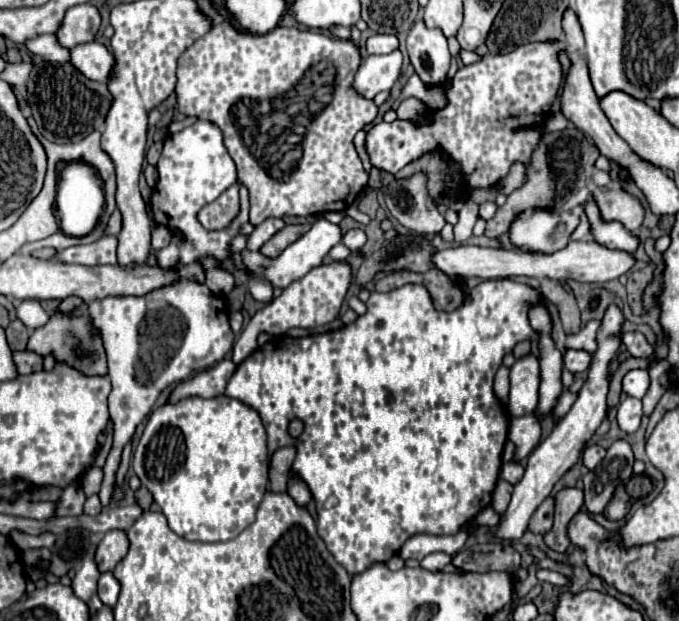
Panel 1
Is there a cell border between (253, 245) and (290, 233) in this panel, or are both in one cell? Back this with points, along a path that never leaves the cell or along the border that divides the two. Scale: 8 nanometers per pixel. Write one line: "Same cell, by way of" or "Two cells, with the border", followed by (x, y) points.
Two cells, with the border (260, 250), (278, 231), (280, 231), (280, 229), (283, 229), (285, 225)

